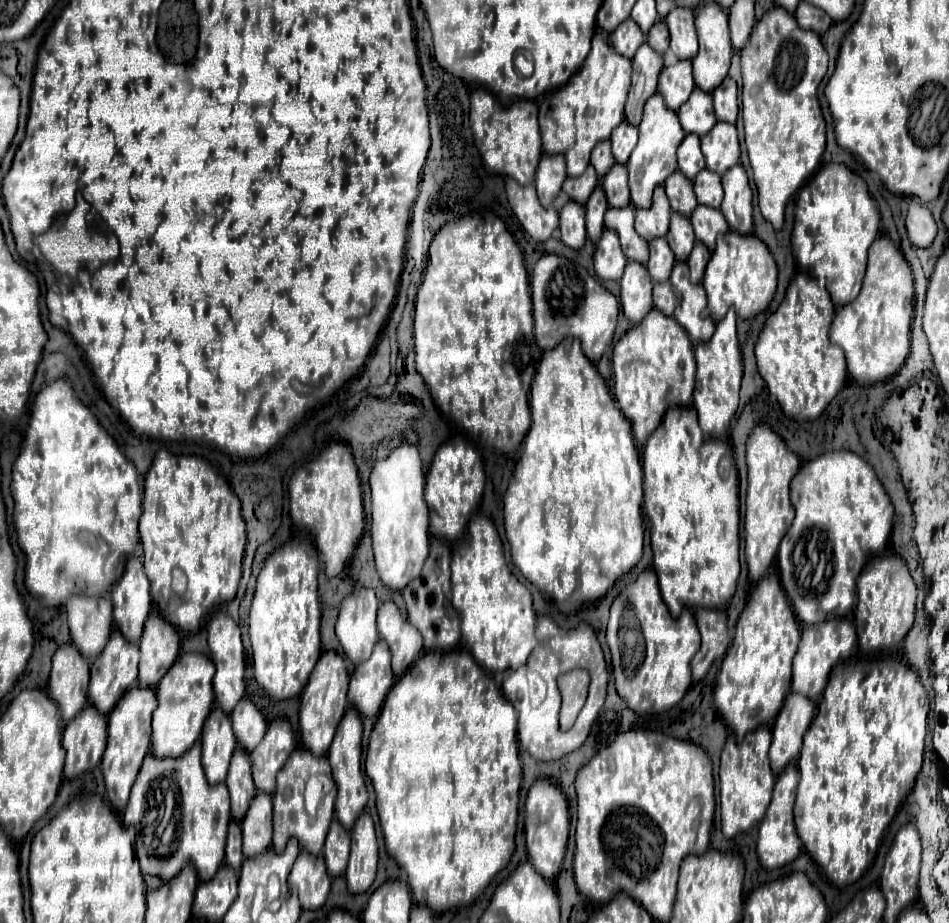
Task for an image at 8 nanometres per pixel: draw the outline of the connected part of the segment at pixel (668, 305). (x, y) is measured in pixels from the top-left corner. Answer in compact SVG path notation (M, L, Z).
M666 280L662 284L654 284L654 306L658 310L662 310L664 314L672 316L674 312L674 306L676 306L676 298L674 298L674 290L672 290L672 284Z

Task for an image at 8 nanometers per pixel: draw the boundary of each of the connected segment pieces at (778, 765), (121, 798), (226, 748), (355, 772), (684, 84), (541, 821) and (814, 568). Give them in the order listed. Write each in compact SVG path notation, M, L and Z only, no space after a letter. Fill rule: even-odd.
M788 692L784 698L784 704L772 724L770 764L776 774L798 758L804 732L808 730L814 712L816 704L812 700L806 700L806 696L798 696L798 692Z
M134 686L130 688L130 692L126 692L126 696L122 696L122 704L118 704L118 708L114 708L114 712L110 712L108 716L108 744L102 756L102 774L106 782L108 800L116 810L126 806L138 768L150 750L150 736L152 736L150 722L156 706L158 702L154 688Z
M212 708L202 730L202 768L210 784L226 780L228 762L236 746L230 716L226 716L226 712L218 712L218 708Z
M348 706L344 718L340 720L340 724L336 728L334 740L332 740L330 750L328 750L328 760L332 766L334 782L338 786L334 816L338 822L344 824L344 828L350 830L352 824L356 822L356 818L364 812L366 802L368 802L368 792L366 792L366 784L362 778L362 766L360 766L360 760L362 760L362 720L360 720L360 714L356 712L354 706Z
M668 60L658 78L658 92L664 96L668 108L678 110L694 88L692 62L690 60Z
M538 778L526 798L526 848L528 848L528 856L536 868L536 872L548 880L556 878L556 874L560 872L562 860L564 860L564 852L566 852L566 842L568 842L568 826L570 826L570 818L568 818L568 804L566 798L562 794L562 790L552 784L550 778Z
M834 450L806 461L802 472L790 482L790 500L796 518L780 542L778 572L784 592L794 612L804 624L816 624L826 618L848 616L856 606L856 578L870 554L882 554L888 546L894 506L880 484L874 468L850 450Z

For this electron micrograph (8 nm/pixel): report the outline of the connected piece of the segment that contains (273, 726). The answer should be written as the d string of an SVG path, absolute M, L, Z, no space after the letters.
M284 716L274 718L274 722L270 722L266 728L266 736L262 738L262 744L258 744L254 752L250 752L252 776L256 788L264 790L266 794L274 792L276 774L286 762L292 748L294 748L294 730L288 718Z

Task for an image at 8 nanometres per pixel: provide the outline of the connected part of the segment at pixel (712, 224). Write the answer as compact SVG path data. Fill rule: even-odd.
M698 204L698 208L694 210L694 216L690 216L696 238L700 242L704 242L710 250L714 250L716 238L724 232L728 232L728 224L726 220L722 220L722 212L718 208L710 208L704 204Z

